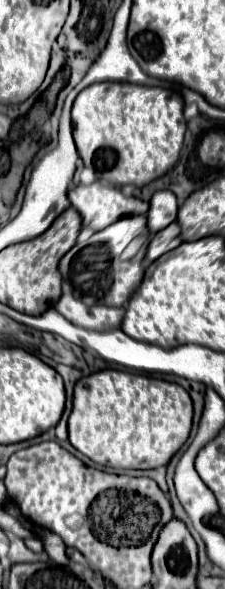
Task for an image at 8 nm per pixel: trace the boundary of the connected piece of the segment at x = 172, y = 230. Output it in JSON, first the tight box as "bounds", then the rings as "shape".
{"bounds":[143,223,181,267],"shape":[[[171,223],[165,229],[161,229],[159,233],[155,233],[151,243],[149,243],[149,249],[147,249],[143,265],[149,267],[155,259],[159,259],[161,255],[165,255],[165,253],[173,251],[175,247],[179,247],[181,245],[181,235],[179,233],[181,233],[181,229],[179,229],[177,223]]]}

